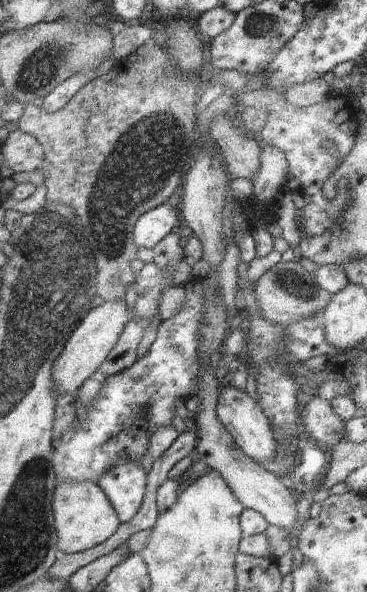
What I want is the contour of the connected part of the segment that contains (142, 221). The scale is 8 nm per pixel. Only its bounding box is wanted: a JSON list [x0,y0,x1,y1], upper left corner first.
[134,203,182,250]

